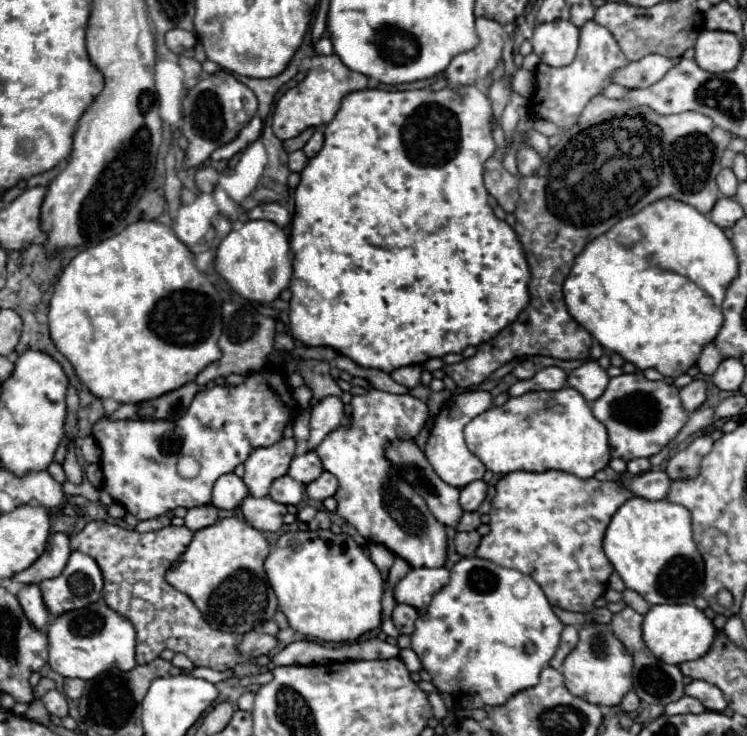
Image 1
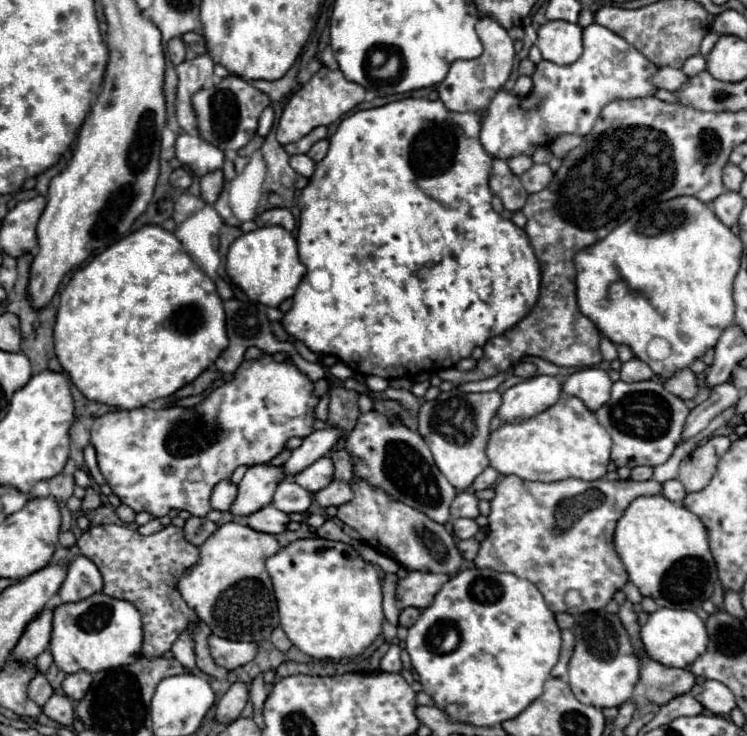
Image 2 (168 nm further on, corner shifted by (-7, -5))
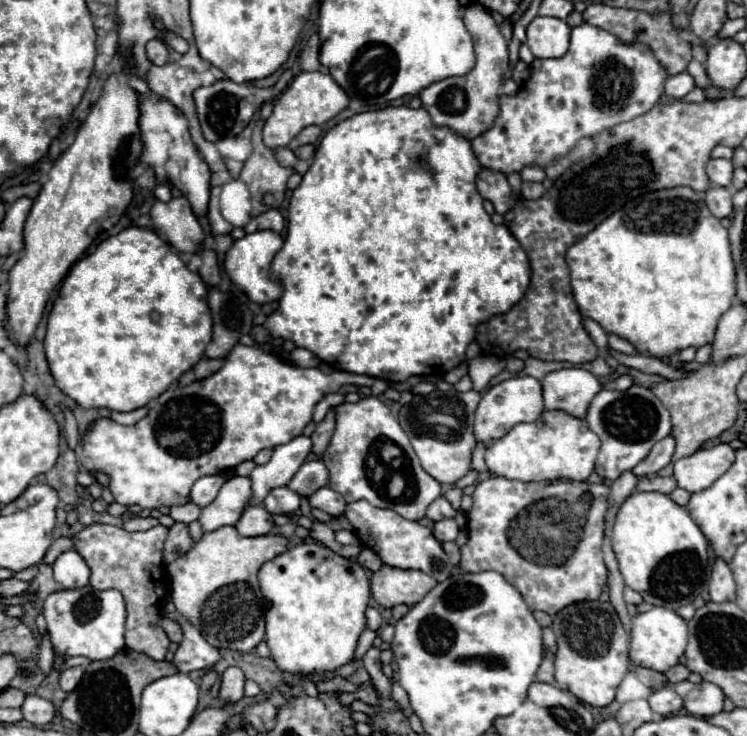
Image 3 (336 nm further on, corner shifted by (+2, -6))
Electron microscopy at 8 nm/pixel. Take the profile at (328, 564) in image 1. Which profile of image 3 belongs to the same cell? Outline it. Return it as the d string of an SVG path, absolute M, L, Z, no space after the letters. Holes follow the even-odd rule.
M310 542L300 544L274 560L268 560L260 572L258 582L262 596L270 602L266 612L266 644L270 648L270 658L282 672L310 676L312 672L332 672L352 660L358 638L366 628L364 612L370 600L370 582L364 568L350 558L342 558L330 548Z

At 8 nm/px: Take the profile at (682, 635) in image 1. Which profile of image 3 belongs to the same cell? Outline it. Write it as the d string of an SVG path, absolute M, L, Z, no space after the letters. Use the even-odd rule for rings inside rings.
M656 606L656 608L648 610L648 612L638 614L632 620L630 662L634 666L666 672L668 668L676 666L680 662L680 656L686 650L686 642L688 642L688 626L686 626L686 622L676 612Z

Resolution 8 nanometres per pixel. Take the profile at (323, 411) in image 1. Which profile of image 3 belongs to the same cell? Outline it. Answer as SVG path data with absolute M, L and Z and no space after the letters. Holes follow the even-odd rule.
M298 436L282 446L274 446L270 462L256 466L250 474L252 480L250 506L254 504L260 506L272 488L286 486L290 478L298 472L298 468L304 464L310 450L312 450L312 440L306 436Z

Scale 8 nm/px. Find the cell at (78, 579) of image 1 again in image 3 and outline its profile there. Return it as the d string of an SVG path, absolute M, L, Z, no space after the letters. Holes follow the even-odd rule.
M76 550L62 552L54 560L52 570L54 570L54 580L62 588L82 588L90 580L90 568L86 566L86 560Z

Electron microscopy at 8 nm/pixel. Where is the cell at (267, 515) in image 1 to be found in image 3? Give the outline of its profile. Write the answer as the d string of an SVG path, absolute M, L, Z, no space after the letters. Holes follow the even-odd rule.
M248 506L234 528L242 536L262 536L268 534L272 526L274 526L272 516L264 506Z

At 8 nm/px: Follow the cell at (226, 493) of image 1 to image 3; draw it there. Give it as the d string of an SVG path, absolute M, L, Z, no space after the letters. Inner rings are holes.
M220 474L198 478L198 482L194 482L194 486L190 490L190 500L194 504L198 504L200 508L204 508L216 498L218 490L222 488L222 484L224 484L224 478Z

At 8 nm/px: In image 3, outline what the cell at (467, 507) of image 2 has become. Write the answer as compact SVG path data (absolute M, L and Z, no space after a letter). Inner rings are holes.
M436 498L430 506L428 506L428 510L426 510L426 518L430 518L430 520L442 520L442 518L454 518L456 516L456 510L450 506L450 502L446 500L446 498Z

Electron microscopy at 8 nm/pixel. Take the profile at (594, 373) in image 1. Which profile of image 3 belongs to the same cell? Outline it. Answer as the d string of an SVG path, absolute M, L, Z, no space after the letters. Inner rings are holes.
M584 368L554 370L542 380L544 408L562 410L574 418L584 418L598 390L602 390L598 378Z

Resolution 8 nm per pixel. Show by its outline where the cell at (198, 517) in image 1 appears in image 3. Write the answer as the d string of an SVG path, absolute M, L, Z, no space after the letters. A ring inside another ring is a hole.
M176 522L170 532L168 532L168 538L164 542L164 564L170 564L174 560L178 560L182 554L186 554L192 546L192 538L188 536L188 530L186 530L186 524L180 524Z

